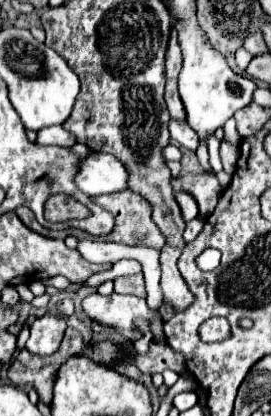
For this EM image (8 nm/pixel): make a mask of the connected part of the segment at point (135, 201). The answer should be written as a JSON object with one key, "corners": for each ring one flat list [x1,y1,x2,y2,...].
{"corners":[[120,190,110,196,94,196,92,202,114,214,114,228,110,234,98,238,104,242,120,242,128,246,148,246,160,250,166,242,164,234,152,220,152,204,142,194]]}

